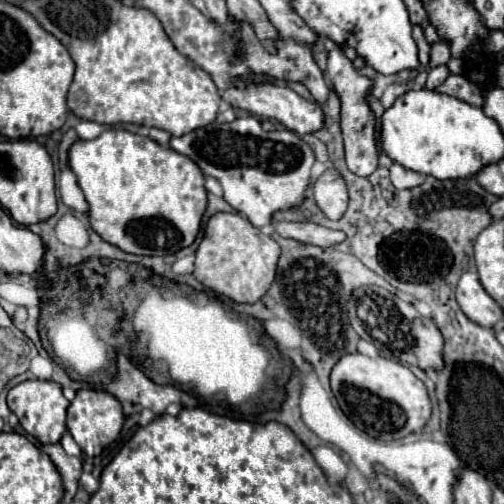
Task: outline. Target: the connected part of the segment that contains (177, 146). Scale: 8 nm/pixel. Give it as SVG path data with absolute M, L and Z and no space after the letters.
M255 115L237 117L233 123L211 123L173 137L169 147L193 159L205 175L215 177L223 185L225 201L235 211L245 213L255 227L269 225L275 211L293 209L303 203L315 163L315 153L301 135L289 129L267 133Z

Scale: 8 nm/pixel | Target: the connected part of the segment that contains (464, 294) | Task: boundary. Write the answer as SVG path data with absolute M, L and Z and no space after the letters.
M465 271L457 283L457 303L461 311L477 325L493 327L503 319L501 307L481 287L475 271Z

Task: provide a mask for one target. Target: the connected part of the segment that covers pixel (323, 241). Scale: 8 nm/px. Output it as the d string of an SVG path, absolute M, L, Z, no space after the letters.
M275 221L271 225L285 239L295 239L295 241L317 245L317 247L331 247L331 245L341 243L345 239L345 235L341 231L333 231L333 229L327 229L327 227L315 225L315 223Z

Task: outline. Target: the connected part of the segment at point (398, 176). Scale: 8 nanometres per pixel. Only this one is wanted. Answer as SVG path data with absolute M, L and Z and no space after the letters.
M393 163L391 165L391 183L397 187L397 189L411 189L411 187L417 187L419 183L423 183L425 175L423 173L415 173L411 169L405 169L403 165L399 163Z

